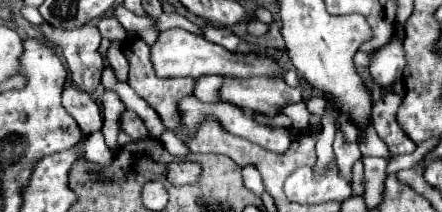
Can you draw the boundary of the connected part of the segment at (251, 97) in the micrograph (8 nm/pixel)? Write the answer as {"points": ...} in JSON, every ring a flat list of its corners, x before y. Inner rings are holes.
{"points":[[282,77,224,79,220,101,274,117,284,105,302,101,302,87,290,87]]}

